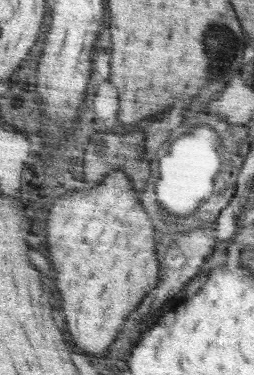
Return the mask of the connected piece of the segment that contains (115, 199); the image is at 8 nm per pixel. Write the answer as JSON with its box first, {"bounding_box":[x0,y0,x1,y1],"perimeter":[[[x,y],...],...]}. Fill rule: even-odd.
{"bounding_box":[45,168,159,355],"perimeter":[[[119,168],[105,175],[103,182],[87,189],[83,197],[77,193],[55,200],[45,216],[48,266],[54,274],[52,287],[63,299],[63,313],[67,317],[69,333],[75,345],[87,355],[103,355],[115,341],[125,317],[138,307],[143,297],[155,289],[159,281],[159,266],[155,253],[155,230],[141,206],[140,196],[129,175]]]}

